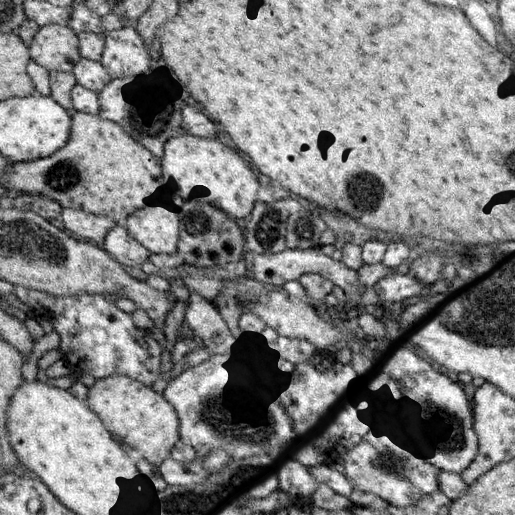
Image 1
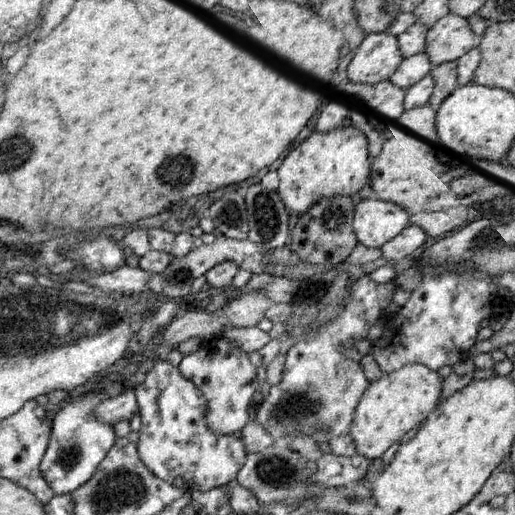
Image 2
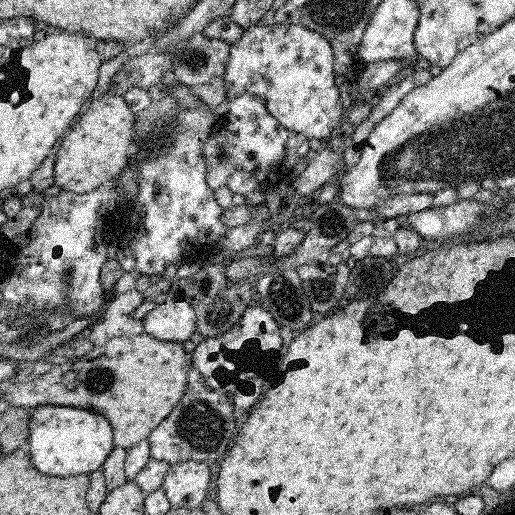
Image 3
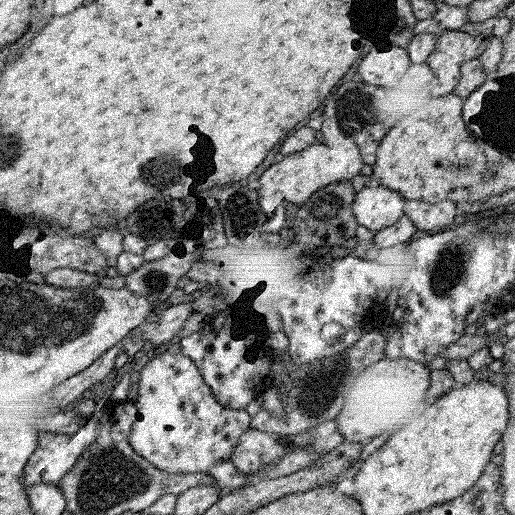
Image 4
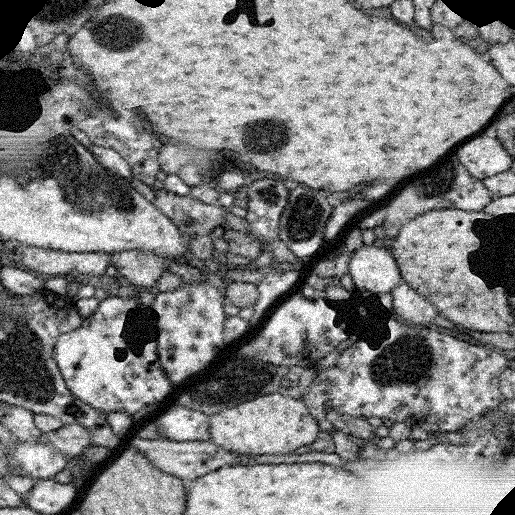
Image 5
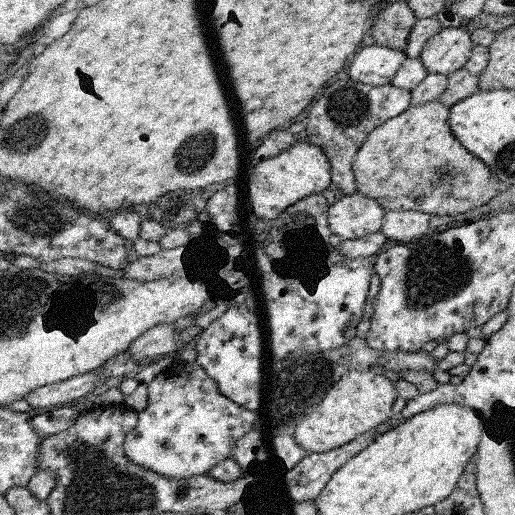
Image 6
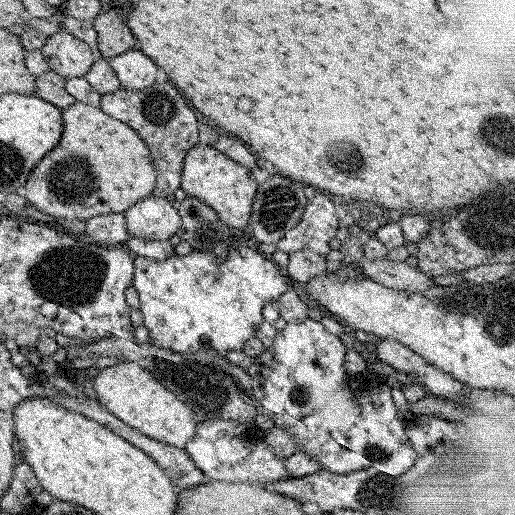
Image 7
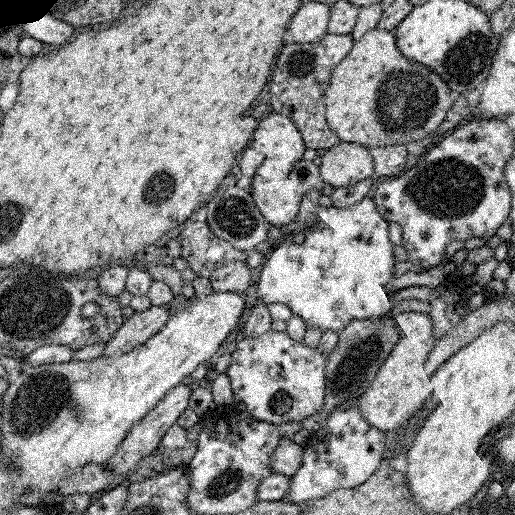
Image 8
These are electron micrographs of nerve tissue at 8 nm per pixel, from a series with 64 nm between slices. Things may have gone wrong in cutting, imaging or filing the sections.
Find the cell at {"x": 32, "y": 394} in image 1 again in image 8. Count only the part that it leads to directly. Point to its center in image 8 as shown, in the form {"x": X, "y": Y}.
{"x": 474, "y": 392}

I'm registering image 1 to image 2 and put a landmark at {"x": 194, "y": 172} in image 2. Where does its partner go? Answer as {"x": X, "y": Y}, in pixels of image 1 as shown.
{"x": 344, "y": 187}

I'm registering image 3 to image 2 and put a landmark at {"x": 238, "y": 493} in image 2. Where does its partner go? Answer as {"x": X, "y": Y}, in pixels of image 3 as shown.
{"x": 221, "y": 33}

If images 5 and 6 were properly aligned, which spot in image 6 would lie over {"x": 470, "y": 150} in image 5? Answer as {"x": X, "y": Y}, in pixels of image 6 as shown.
{"x": 360, "y": 64}

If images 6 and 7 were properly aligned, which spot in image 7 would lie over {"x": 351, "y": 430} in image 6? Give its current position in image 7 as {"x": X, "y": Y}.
{"x": 134, "y": 421}

